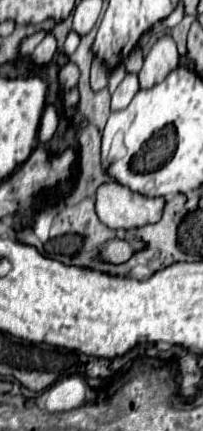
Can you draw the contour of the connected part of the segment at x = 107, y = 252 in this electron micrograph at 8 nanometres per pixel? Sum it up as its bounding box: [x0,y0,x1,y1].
[101,238,143,264]

